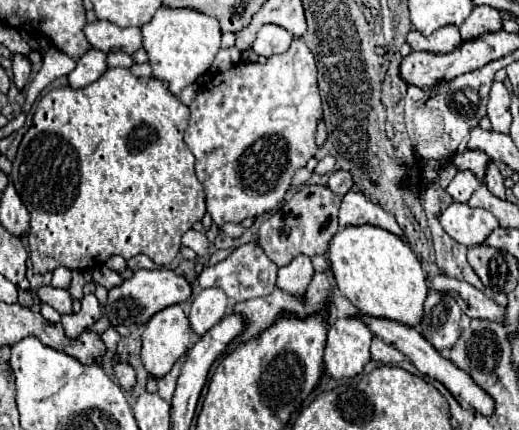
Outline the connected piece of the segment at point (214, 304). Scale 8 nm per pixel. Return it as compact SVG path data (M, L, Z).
M207 289L199 291L193 297L193 305L189 311L191 329L195 335L205 335L215 323L219 323L225 317L227 309L227 295L221 289Z

